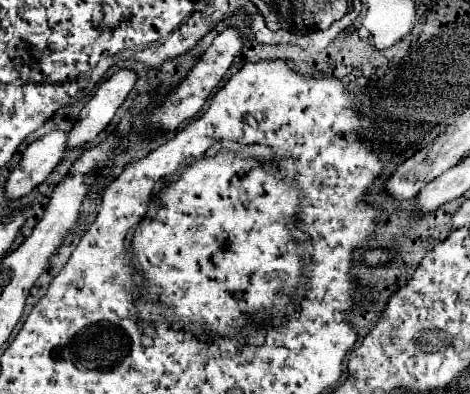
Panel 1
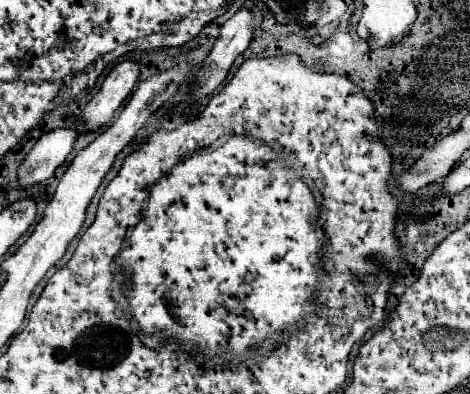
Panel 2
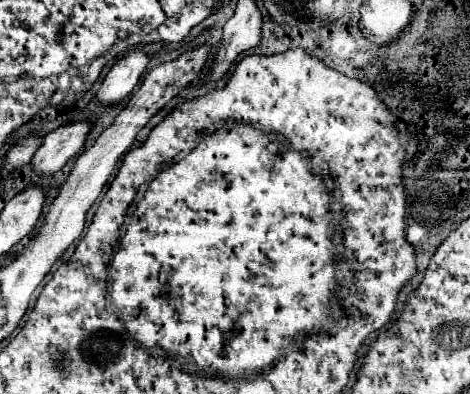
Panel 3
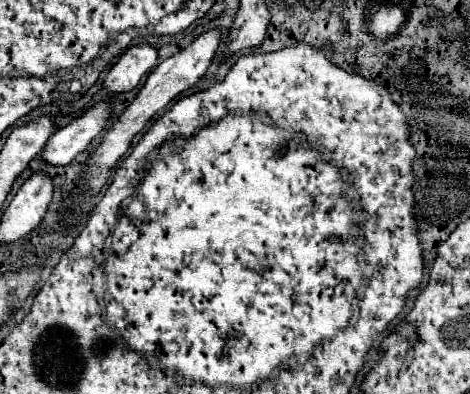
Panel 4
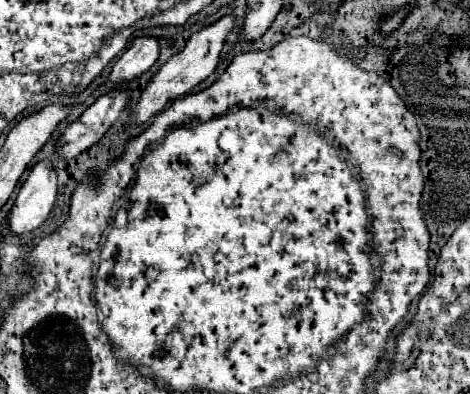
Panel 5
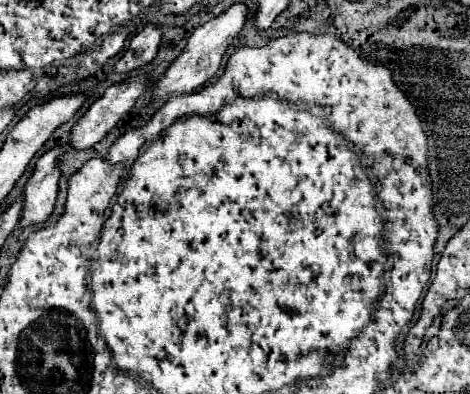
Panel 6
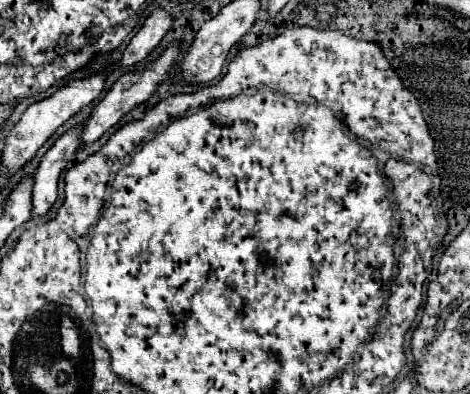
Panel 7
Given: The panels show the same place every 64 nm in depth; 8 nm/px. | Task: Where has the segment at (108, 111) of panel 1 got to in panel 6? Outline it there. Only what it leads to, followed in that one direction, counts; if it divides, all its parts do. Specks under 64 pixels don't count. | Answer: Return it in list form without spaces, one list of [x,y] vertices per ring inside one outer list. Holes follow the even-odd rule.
[[[156,24],[144,26],[144,30],[138,32],[130,40],[130,46],[126,48],[124,56],[116,62],[114,70],[118,74],[126,74],[126,72],[130,72],[134,68],[140,68],[140,66],[148,64],[158,52],[160,38],[162,38],[162,28],[160,26],[156,26]]]

